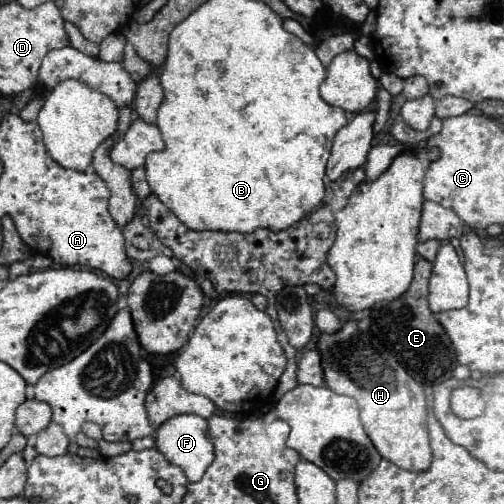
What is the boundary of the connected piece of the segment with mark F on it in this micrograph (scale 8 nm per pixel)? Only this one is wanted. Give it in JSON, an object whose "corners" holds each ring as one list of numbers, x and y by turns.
{"corners":[[176,415,156,429,156,449,172,463,184,469,190,481,200,481,206,467,214,459,212,443,208,439,208,423,200,415]]}

